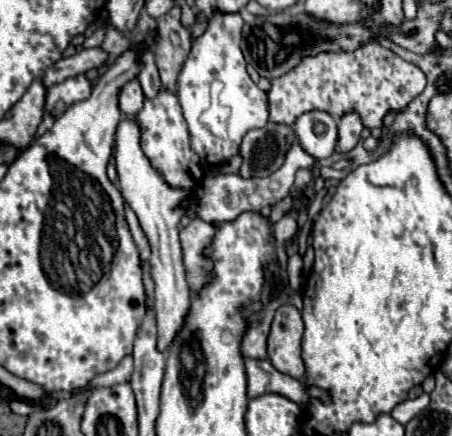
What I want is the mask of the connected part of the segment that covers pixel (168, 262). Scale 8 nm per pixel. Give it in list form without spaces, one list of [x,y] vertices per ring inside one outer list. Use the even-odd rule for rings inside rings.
[[[122,121],[116,131],[116,169],[120,177],[120,191],[126,203],[136,213],[140,227],[150,243],[150,273],[154,281],[154,309],[158,319],[158,347],[160,351],[168,349],[174,335],[180,331],[184,317],[190,309],[190,285],[186,281],[186,267],[182,261],[182,245],[180,245],[180,219],[182,209],[178,207],[182,199],[186,199],[186,191],[170,187],[140,149],[140,131],[138,123]]]

